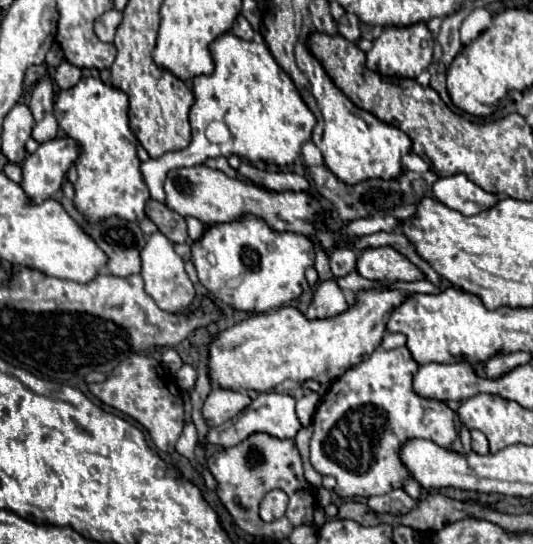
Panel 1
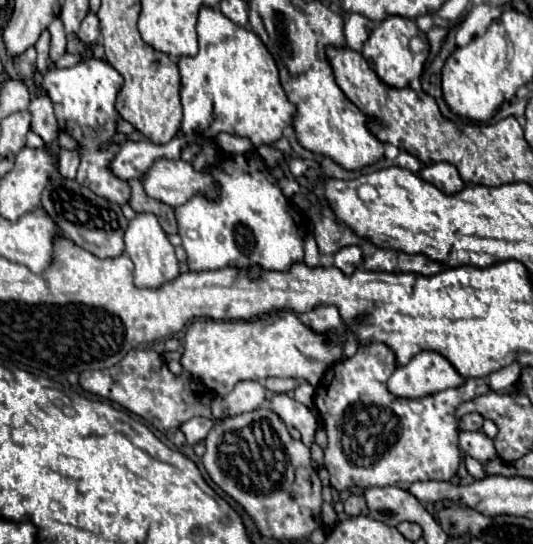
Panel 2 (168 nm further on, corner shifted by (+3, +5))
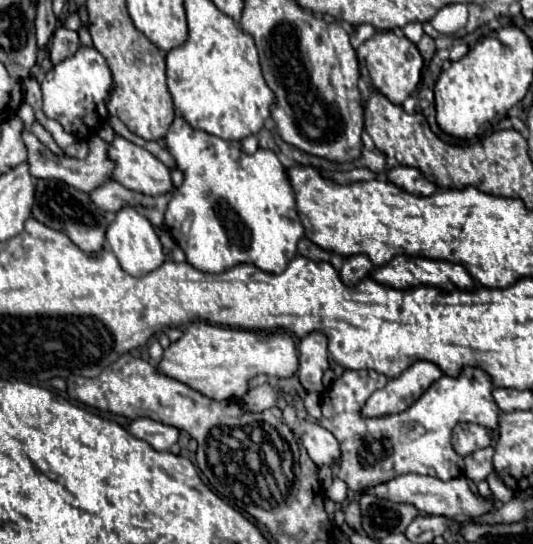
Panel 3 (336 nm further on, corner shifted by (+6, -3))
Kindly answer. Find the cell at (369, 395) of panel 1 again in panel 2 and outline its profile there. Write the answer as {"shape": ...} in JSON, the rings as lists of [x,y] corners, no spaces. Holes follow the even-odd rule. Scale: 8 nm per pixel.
{"shape":[[[370,343],[360,347],[354,357],[346,357],[330,367],[316,387],[314,405],[328,439],[326,447],[322,447],[324,467],[336,491],[346,491],[352,485],[362,489],[388,485],[408,489],[414,481],[446,481],[458,469],[460,429],[456,407],[490,391],[490,387],[484,379],[466,379],[458,389],[412,401],[396,397],[386,387],[396,365],[396,353],[388,345]]]}

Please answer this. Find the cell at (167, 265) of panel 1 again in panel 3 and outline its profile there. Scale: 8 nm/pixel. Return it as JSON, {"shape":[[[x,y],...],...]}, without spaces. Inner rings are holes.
{"shape":[[[123,207],[115,213],[115,221],[107,227],[105,239],[119,259],[119,265],[129,273],[129,275],[147,275],[153,271],[153,267],[159,267],[165,261],[165,253],[161,247],[159,237],[155,235],[153,225],[149,223],[147,217],[143,217],[137,209],[133,207]]]}

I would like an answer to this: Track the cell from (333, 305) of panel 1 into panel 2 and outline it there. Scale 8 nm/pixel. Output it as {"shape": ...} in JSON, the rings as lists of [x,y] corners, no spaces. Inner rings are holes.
{"shape":[[[318,305],[318,307],[314,307],[312,311],[302,313],[302,315],[298,315],[298,317],[300,317],[300,321],[302,321],[304,325],[312,327],[312,329],[318,331],[318,333],[332,333],[332,331],[336,331],[338,327],[344,325],[344,321],[342,321],[342,317],[340,317],[340,311],[338,311],[338,307],[334,307],[334,305]]]}

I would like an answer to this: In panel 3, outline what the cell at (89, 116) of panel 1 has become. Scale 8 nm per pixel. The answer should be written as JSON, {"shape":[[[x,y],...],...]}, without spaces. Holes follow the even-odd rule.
{"shape":[[[81,45],[73,57],[55,65],[43,79],[43,113],[57,119],[63,129],[81,141],[89,141],[103,119],[109,119],[105,99],[111,89],[111,71],[95,47]]]}

